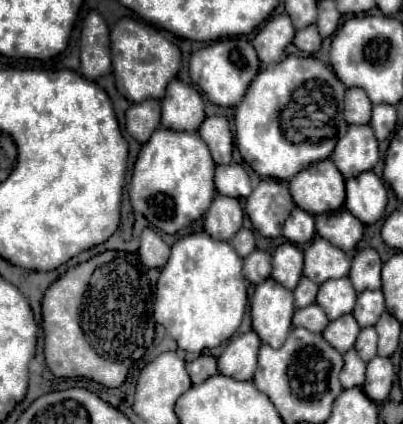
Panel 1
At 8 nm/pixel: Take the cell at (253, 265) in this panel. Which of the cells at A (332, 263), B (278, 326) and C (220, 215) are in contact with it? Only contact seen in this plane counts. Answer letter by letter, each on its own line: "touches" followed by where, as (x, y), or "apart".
A: apart
B: touches (263, 281)
C: apart

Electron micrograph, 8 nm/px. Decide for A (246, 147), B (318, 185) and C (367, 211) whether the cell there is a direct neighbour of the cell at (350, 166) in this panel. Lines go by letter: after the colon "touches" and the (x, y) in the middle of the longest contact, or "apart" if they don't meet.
A: touches (333, 147)
B: touches (337, 168)
C: touches (358, 174)

